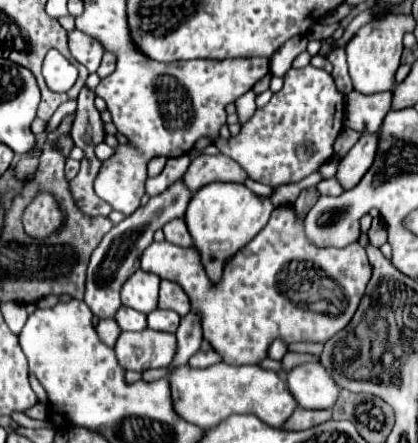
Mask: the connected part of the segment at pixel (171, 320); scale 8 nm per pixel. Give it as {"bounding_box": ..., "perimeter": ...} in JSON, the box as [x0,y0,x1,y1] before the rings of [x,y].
{"bounding_box":[147,310,181,332],"perimeter":[[[153,310],[147,314],[147,324],[151,330],[161,330],[161,332],[175,332],[179,326],[181,318],[173,310]]]}

